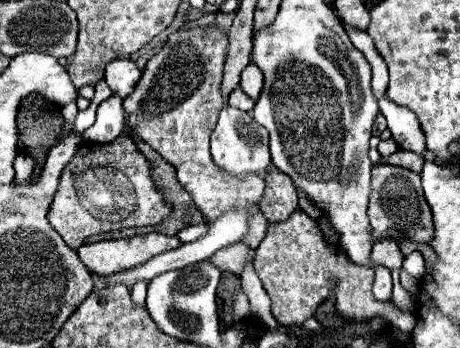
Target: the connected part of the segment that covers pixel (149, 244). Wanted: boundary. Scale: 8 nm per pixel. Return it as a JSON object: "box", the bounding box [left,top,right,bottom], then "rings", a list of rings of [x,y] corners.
{"box":[77,233,181,277],"rings":[[[147,233],[135,235],[131,239],[111,239],[81,245],[77,255],[81,263],[89,269],[89,273],[105,277],[117,273],[119,269],[141,265],[163,251],[177,249],[179,245],[181,241],[177,237],[169,237],[163,233]]]}

